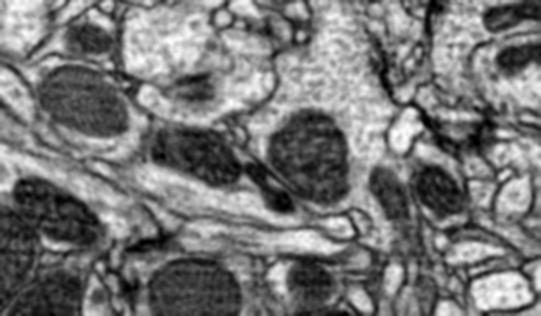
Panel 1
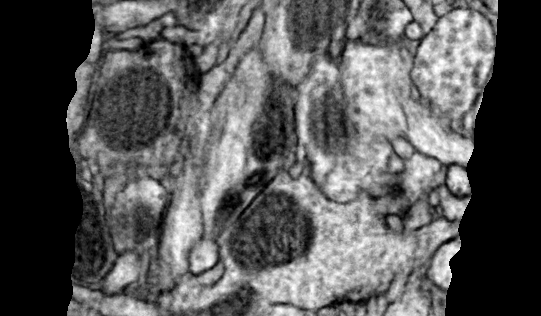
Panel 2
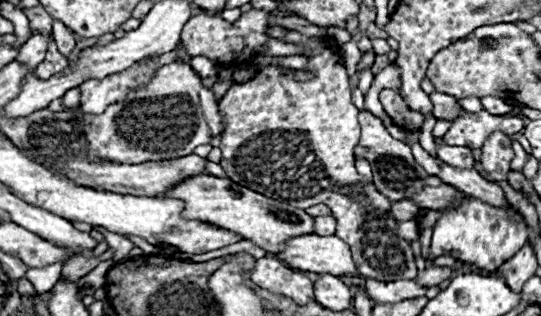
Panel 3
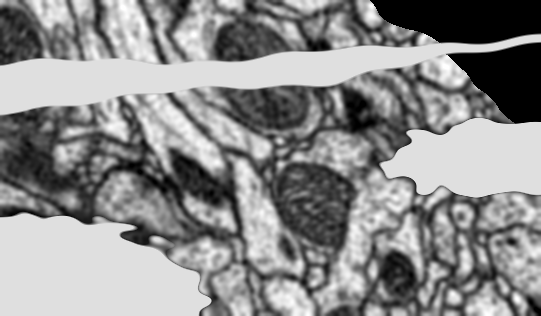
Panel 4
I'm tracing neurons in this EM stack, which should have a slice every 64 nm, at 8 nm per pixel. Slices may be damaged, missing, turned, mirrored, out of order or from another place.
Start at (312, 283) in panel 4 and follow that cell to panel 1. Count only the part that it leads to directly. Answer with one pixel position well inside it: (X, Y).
(338, 227)

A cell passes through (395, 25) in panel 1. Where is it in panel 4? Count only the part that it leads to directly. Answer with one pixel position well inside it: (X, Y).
(451, 117)

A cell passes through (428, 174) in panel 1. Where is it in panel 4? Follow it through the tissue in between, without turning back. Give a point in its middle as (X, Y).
(402, 264)

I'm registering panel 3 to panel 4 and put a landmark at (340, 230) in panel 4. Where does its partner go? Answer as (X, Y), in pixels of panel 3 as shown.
(322, 171)

